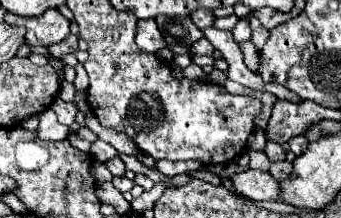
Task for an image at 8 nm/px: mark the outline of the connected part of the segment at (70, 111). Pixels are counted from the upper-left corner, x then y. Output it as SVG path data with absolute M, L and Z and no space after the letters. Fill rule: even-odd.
M55 98L55 102L51 104L53 112L57 114L59 122L65 124L65 126L71 126L75 122L75 116L77 116L77 106L73 102L63 102L61 98Z

